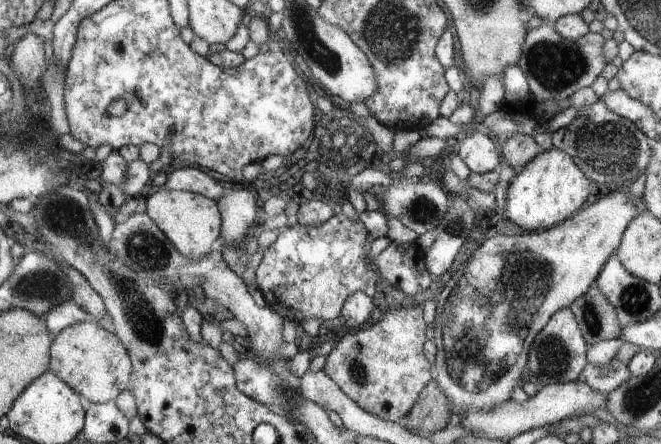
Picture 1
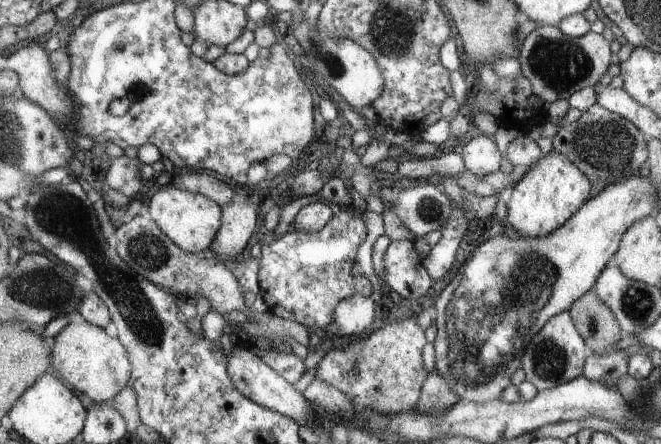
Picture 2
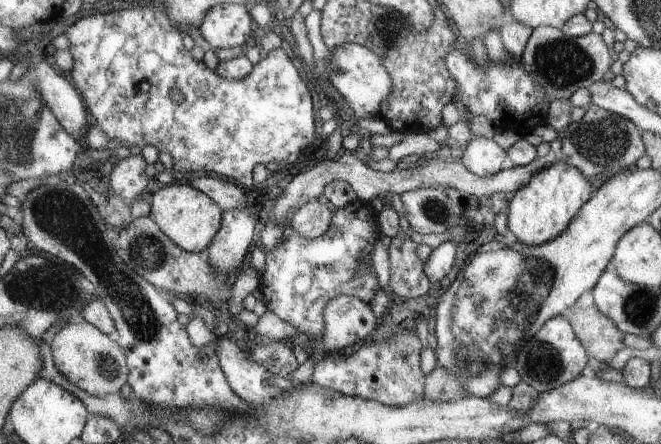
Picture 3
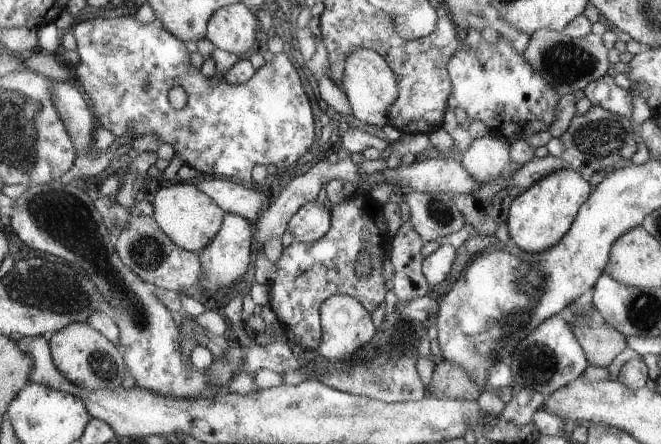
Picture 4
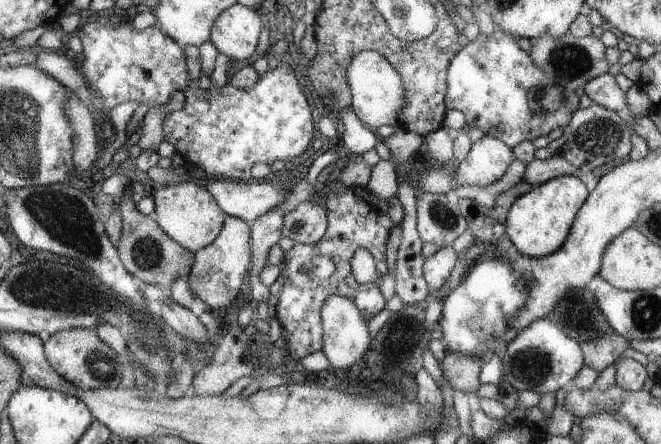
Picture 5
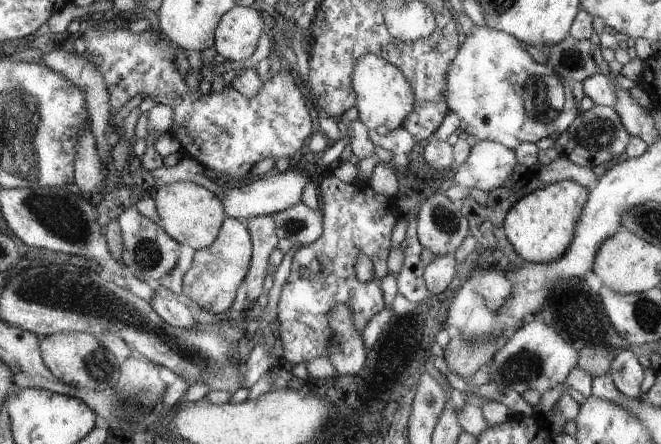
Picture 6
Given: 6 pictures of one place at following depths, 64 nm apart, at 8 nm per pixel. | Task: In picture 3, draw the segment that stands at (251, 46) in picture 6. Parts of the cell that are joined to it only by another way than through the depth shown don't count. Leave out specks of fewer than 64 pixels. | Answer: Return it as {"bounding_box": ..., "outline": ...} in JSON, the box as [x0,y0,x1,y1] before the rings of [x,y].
{"bounding_box":[199,3,252,50],"outline":[[[234,3],[216,4],[204,14],[199,29],[215,50],[238,46],[246,48],[244,42],[248,42],[250,38],[252,18],[246,6],[236,6]]]}

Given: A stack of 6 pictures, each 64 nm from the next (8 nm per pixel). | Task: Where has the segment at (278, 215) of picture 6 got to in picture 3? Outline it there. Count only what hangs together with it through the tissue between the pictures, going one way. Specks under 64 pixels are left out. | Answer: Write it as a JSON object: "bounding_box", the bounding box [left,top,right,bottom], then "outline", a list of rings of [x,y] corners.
{"bounding_box":[290,198,332,240],"outline":[[[316,198],[303,204],[294,213],[290,226],[294,233],[306,237],[306,240],[312,240],[322,236],[330,228],[332,215],[332,210]]]}

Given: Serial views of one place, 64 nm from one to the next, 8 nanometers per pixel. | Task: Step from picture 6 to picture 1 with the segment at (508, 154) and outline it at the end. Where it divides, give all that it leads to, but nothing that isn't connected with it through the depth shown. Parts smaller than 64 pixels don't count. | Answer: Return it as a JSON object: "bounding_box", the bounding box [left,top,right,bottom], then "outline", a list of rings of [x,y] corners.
{"bounding_box":[451,133,503,174],"outline":[[[481,133],[469,134],[460,142],[460,146],[451,147],[472,173],[486,174],[499,170],[503,160],[496,139]]]}

